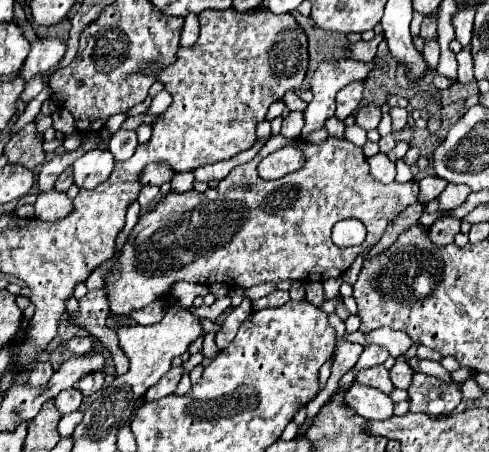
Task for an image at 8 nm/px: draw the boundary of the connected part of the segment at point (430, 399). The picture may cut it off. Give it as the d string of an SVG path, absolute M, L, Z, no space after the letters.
M421 372L413 376L413 384L407 392L411 412L425 412L429 416L443 416L447 412L453 412L461 402L457 384L447 384L437 380L435 376Z

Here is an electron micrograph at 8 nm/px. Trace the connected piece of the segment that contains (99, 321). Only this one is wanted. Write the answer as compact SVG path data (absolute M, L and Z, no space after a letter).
M107 286L99 290L89 290L85 298L79 300L79 320L73 320L73 324L83 326L89 334L97 336L103 346L111 352L117 376L123 376L129 370L127 354L121 350L115 332L105 324L109 316L109 300L107 300Z

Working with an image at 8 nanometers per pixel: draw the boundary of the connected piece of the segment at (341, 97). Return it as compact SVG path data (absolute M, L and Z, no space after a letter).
M351 82L343 90L339 90L337 112L335 112L335 116L339 120L345 120L349 114L353 114L357 110L357 106L363 98L363 88L365 88L365 82Z

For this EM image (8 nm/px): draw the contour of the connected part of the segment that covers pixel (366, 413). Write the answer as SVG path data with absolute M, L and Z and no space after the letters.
M357 382L351 384L345 396L345 404L351 404L351 408L355 408L355 412L365 420L387 420L393 416L395 406L387 394Z

